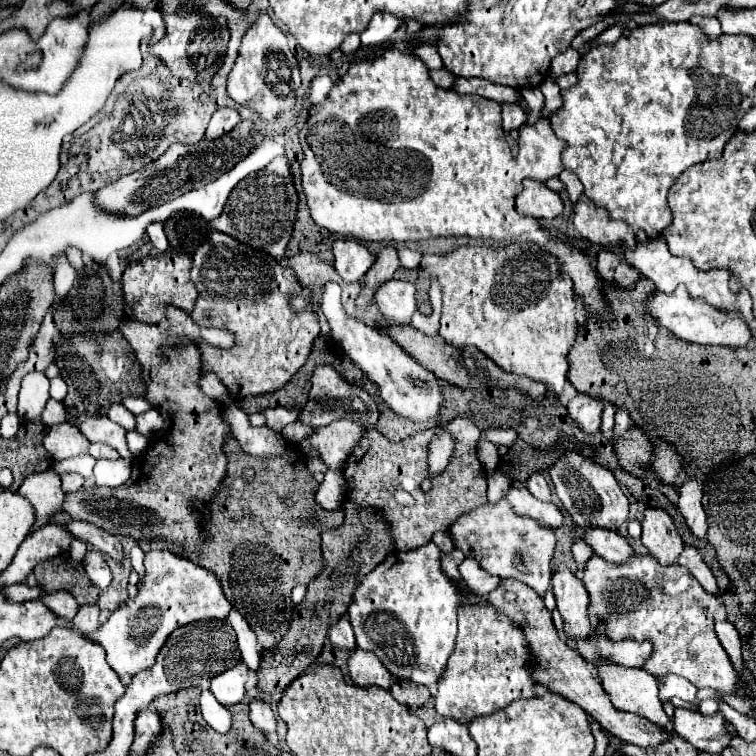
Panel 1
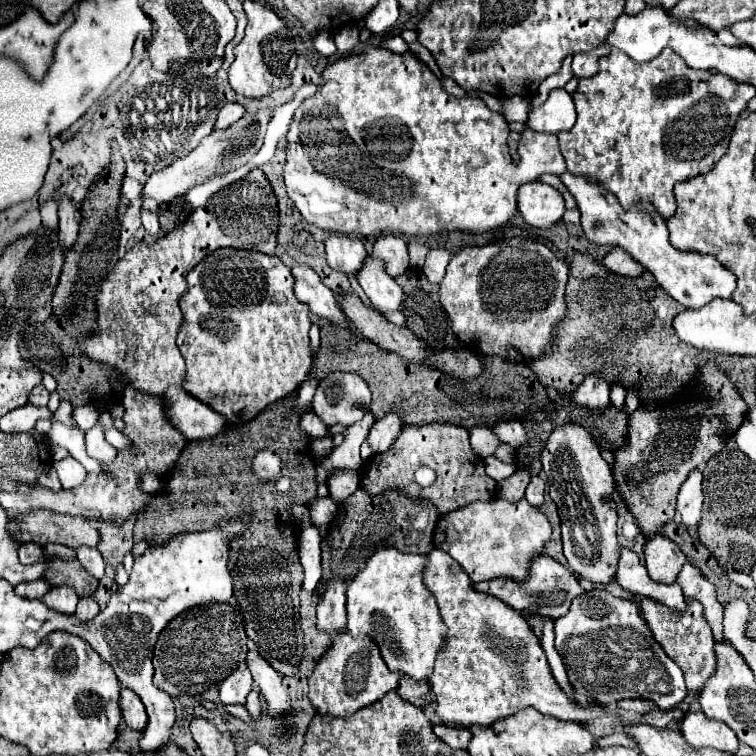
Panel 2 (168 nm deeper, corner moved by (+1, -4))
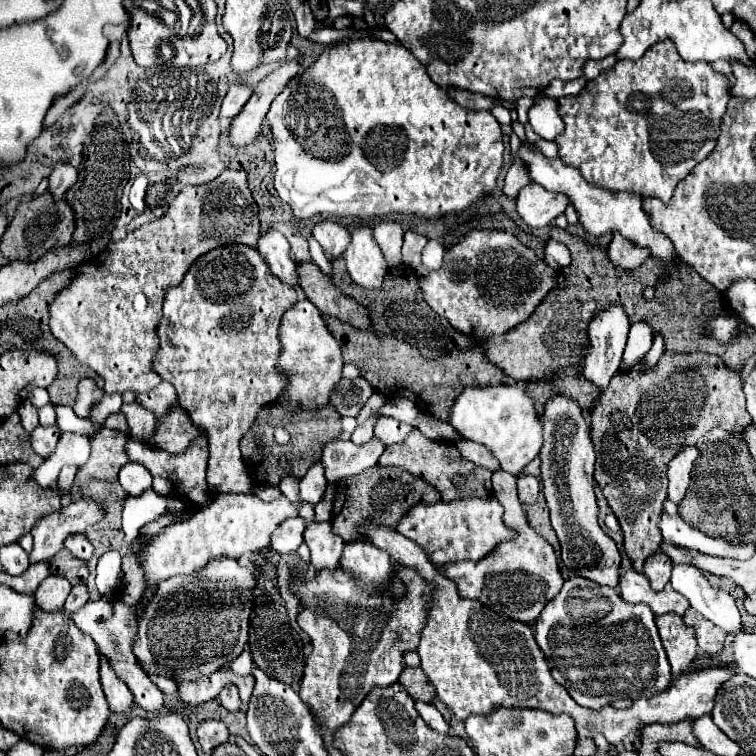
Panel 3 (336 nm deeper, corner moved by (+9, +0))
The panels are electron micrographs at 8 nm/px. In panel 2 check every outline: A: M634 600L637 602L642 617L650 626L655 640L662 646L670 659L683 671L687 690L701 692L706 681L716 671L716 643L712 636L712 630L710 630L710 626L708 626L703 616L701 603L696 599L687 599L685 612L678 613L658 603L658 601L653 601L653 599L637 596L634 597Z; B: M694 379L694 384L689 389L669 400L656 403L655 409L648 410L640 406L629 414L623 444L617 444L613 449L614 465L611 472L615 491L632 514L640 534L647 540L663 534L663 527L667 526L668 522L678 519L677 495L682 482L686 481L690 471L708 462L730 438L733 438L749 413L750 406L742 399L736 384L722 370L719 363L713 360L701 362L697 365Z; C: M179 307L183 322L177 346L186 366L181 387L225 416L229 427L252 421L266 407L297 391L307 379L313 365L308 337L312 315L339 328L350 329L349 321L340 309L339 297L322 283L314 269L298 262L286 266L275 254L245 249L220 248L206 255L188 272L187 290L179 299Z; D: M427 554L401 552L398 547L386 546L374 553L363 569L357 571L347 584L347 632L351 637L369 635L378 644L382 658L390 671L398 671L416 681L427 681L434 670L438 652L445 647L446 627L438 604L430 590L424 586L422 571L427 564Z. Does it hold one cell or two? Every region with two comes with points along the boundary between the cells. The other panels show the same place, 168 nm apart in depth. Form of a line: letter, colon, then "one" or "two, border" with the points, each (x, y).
A: one
B: one
C: two, border (291, 266), (289, 270), (293, 277), (293, 292), (308, 307), (312, 314)
D: one

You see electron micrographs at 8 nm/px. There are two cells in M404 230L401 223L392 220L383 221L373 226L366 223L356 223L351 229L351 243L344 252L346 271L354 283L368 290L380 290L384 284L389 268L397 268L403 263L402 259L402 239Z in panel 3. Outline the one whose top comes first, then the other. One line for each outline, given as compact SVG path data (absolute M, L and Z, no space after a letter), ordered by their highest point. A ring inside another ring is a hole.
M392 220L383 221L372 226L374 240L378 248L382 250L382 255L386 259L389 268L397 268L403 263L402 259L402 239L404 230L401 223Z
M356 223L351 229L351 243L343 256L346 271L354 283L368 290L380 290L389 265L374 240L372 226Z

